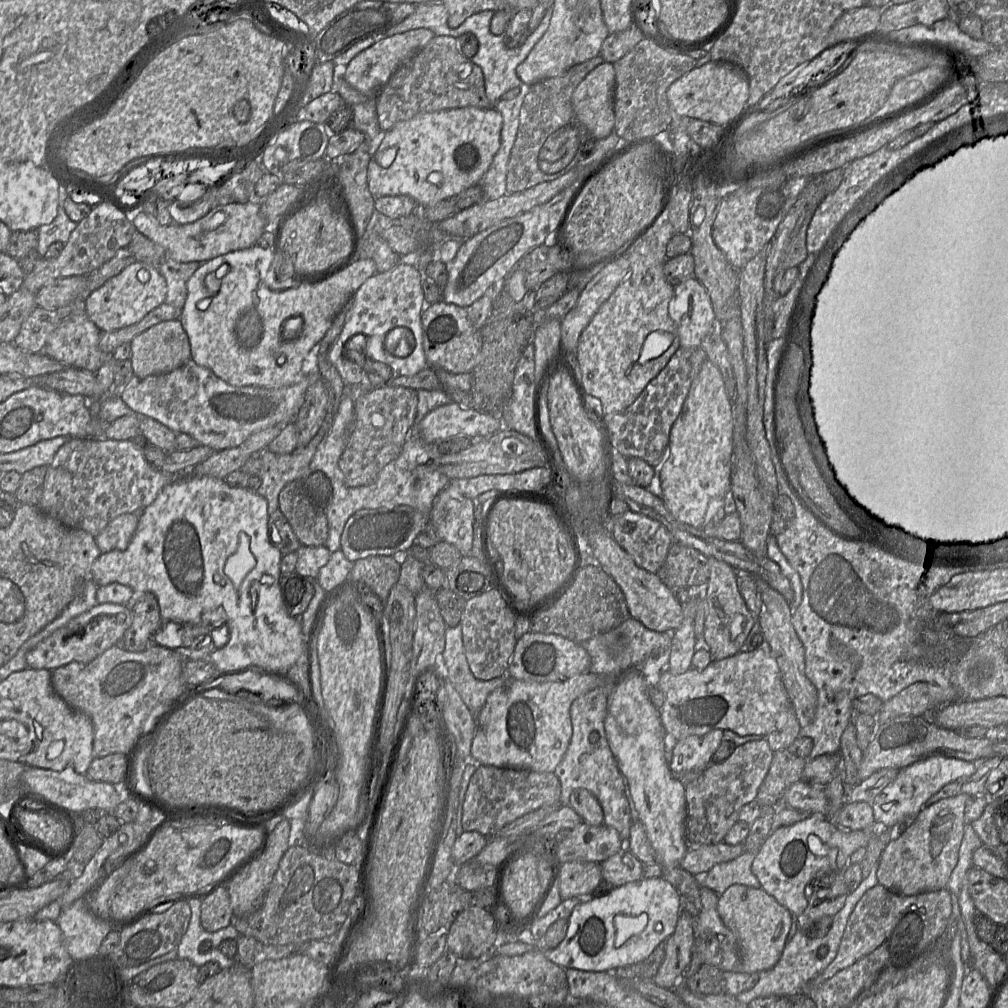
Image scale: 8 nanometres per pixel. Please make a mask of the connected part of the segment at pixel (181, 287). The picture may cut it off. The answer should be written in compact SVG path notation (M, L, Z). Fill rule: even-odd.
M167 259L159 266L160 273L167 283L165 302L178 309L183 309L188 291L187 281L204 262L179 262Z

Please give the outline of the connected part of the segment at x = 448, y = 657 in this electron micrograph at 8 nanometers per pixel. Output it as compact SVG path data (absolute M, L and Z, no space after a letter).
M460 624L446 628L445 648L441 654L440 667L435 669L438 676L452 683L474 715L484 706L490 693L513 680L507 674L491 680L479 680L472 674L465 655Z

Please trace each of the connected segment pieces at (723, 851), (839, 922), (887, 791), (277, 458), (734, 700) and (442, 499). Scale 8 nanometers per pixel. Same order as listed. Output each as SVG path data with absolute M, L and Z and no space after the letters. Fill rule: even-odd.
M743 843L729 845L689 845L679 867L691 875L707 874L716 864L731 861L745 853Z
M880 858L874 863L868 877L862 879L859 886L847 895L844 906L833 917L821 917L798 929L794 937L786 943L777 964L771 969L760 972L759 980L753 988L745 990L745 982L750 974L724 971L725 992L735 996L739 1002L748 1005L751 1001L760 997L796 997L802 994L806 984L817 977L836 957L847 920L855 905L866 891L878 884L877 870L879 865Z
M934 754L900 769L895 780L883 788L871 803L876 825L878 827L892 827L902 820L914 819L924 808L926 801L942 787L970 777L976 768L985 761L986 759L965 761L942 754Z
M320 427L307 446L297 447L290 454L275 454L268 448L259 452L261 485L257 493L266 499L269 514L279 509L279 494L289 482L305 479L312 473L310 462L324 437L324 428Z
M762 648L743 651L722 660L712 660L703 670L689 669L683 674L672 674L665 670L657 686L664 695L660 710L662 725L676 740L690 735L702 735L711 730L730 730L740 736L768 735L780 729L786 722L792 704L781 679L776 660Z
M454 487L444 488L435 498L430 522L441 540L454 545L462 556L469 556L474 539L475 502Z

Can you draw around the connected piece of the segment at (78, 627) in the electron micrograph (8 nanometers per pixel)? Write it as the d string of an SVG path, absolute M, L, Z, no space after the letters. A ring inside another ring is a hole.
M97 604L71 619L65 626L42 640L26 654L28 668L53 671L71 662L89 663L112 646L118 645L132 623L132 613L126 605Z

